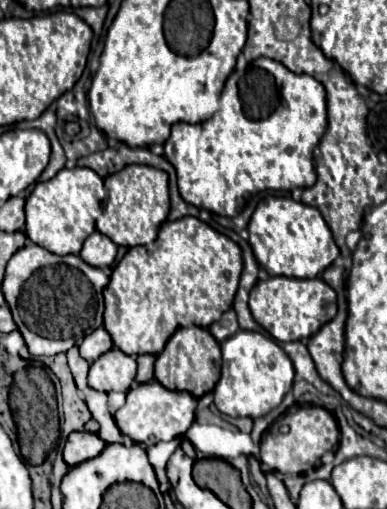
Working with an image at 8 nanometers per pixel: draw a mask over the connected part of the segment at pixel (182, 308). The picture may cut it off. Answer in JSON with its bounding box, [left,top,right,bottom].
[104,217,242,355]

